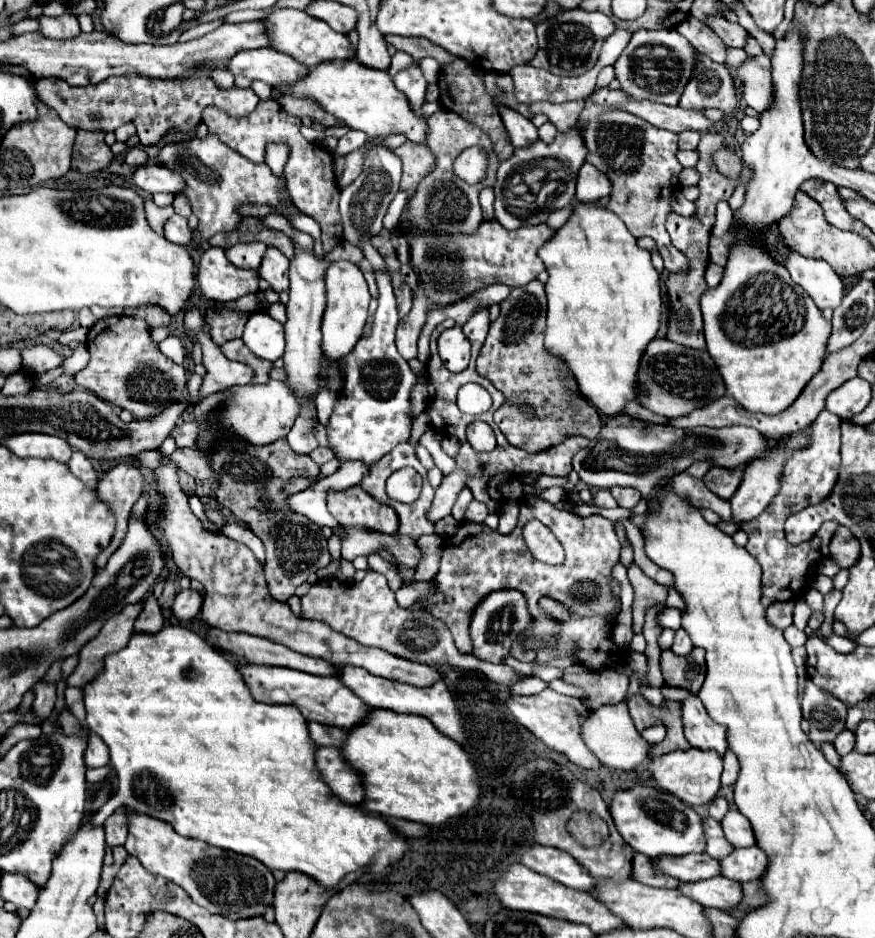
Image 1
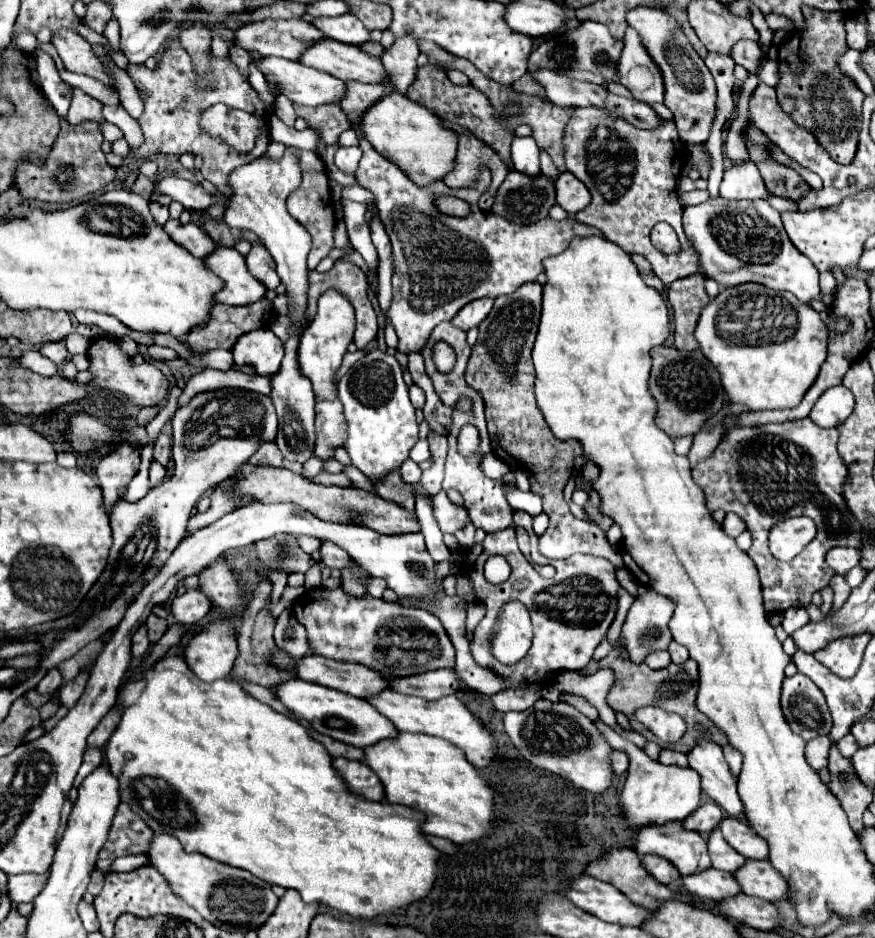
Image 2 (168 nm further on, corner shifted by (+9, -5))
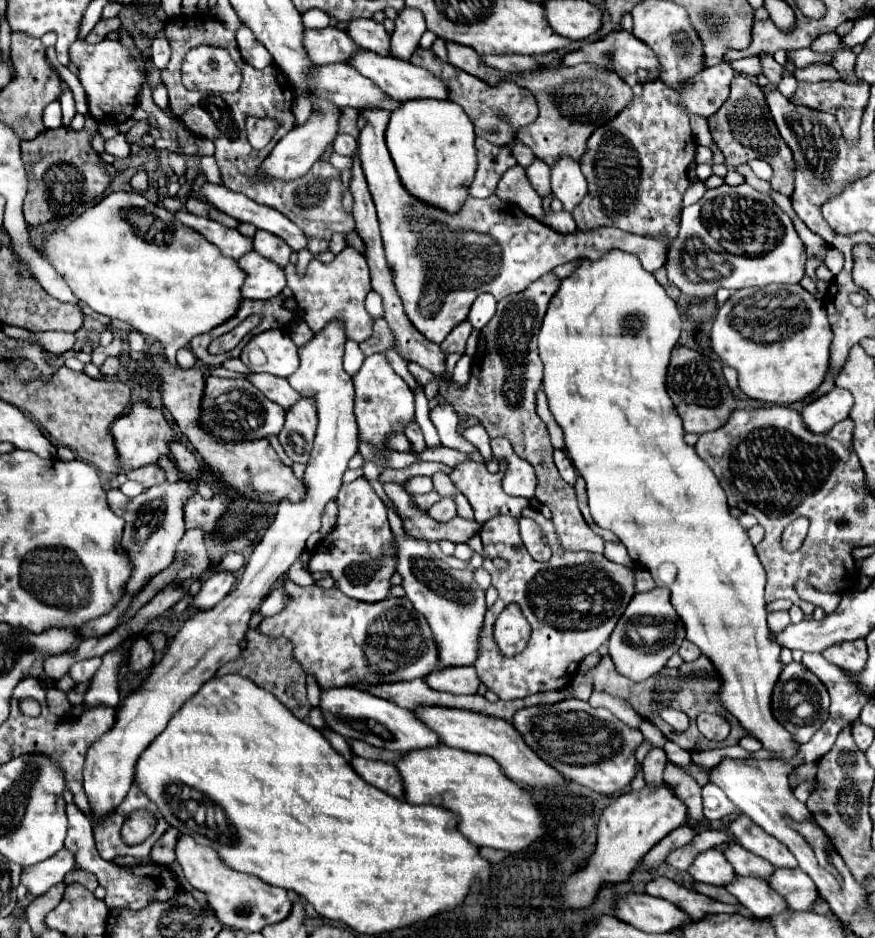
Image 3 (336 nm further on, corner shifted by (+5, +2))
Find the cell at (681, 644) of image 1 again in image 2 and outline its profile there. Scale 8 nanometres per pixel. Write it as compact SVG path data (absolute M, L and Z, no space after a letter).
M672 640L672 642L670 642L668 652L670 652L670 656L672 656L672 662L674 662L674 664L682 664L682 662L686 662L686 660L690 658L690 656L688 656L688 650L686 650L682 644L678 644L676 640Z

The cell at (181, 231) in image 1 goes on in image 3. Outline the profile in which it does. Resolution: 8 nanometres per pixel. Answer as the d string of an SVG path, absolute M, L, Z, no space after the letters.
M178 211L176 219L182 221L184 225L192 227L194 231L202 233L210 243L214 243L224 255L228 255L232 259L238 259L238 257L242 257L242 253L250 253L254 249L252 239L238 233L238 229L230 229L222 223L216 223L216 221L206 219L206 217L192 215L188 211Z

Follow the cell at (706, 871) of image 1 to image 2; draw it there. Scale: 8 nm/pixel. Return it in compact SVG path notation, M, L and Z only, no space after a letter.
M706 868L706 872L696 872L694 876L682 876L682 886L694 898L708 898L716 902L740 892L734 876L716 868Z

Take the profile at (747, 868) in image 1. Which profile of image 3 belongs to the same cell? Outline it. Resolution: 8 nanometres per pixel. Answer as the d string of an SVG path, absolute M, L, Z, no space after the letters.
M776 869L768 883L786 897L794 911L814 911L814 903L820 899L818 887L802 869Z

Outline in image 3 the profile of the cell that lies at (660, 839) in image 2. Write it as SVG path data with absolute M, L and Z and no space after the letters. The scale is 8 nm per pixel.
M708 849L708 851L700 853L694 859L694 863L690 865L688 873L700 883L708 883L708 885L716 885L716 887L726 887L736 877L734 867L726 861L726 857L720 849Z

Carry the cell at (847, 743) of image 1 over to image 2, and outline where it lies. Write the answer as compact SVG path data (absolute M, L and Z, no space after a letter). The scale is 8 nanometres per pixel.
M846 734L842 740L836 742L836 746L842 752L842 756L846 756L846 758L850 758L858 750L858 744L856 744L856 740L854 740L852 734Z

